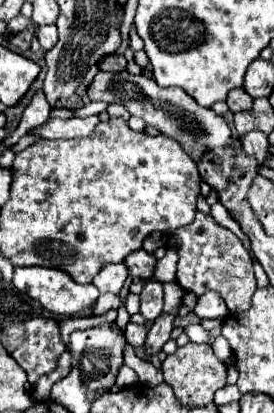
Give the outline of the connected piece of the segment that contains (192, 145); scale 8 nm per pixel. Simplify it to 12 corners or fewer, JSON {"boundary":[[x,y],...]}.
{"boundary":[[96,73],[90,101],[124,105],[200,161],[224,117],[152,77]]}

